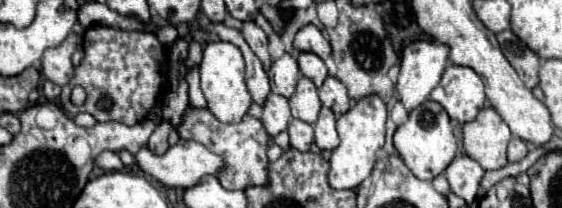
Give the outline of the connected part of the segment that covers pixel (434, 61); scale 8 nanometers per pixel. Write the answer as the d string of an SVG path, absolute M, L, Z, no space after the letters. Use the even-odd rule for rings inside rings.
M411 42L401 56L401 74L395 84L399 100L407 112L423 104L429 92L439 84L447 64L449 48L439 42Z

